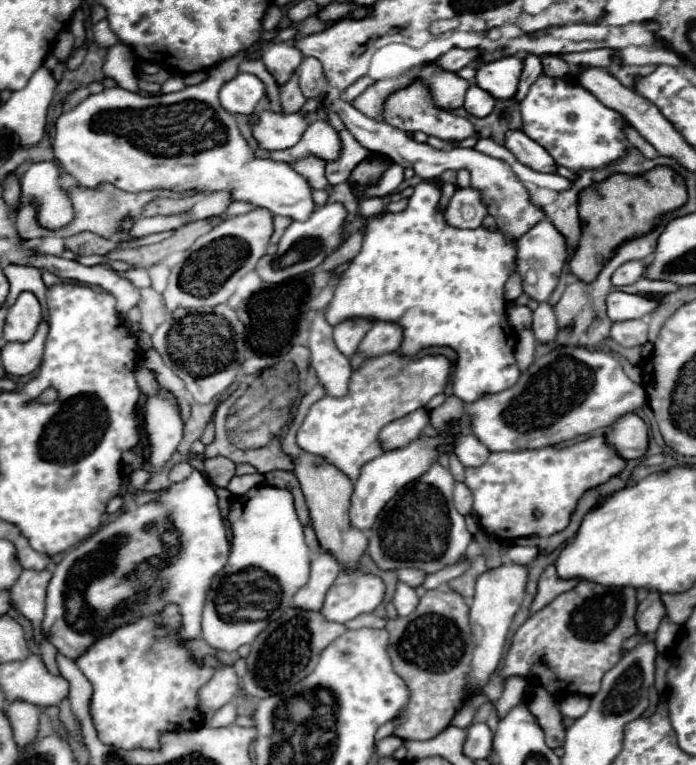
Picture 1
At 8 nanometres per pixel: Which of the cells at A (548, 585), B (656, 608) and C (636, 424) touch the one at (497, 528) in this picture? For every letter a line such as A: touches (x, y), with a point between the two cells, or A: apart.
A: apart
B: apart
C: touches (612, 447)

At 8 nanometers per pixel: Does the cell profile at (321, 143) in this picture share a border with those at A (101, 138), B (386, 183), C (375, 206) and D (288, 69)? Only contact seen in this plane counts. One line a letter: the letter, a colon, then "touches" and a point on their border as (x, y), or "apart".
A: touches (279, 160)
B: apart
C: apart
D: apart

